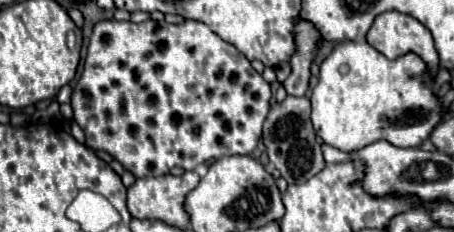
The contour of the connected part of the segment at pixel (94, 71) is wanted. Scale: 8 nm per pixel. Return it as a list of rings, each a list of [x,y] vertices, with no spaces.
[[[101,20],[93,26],[93,34],[87,48],[87,58],[83,64],[83,72],[79,76],[79,82],[71,94],[71,106],[75,112],[75,122],[85,132],[85,144],[93,150],[107,152],[115,160],[119,160],[125,170],[129,170],[135,178],[143,176],[163,176],[173,166],[181,166],[183,170],[195,170],[199,164],[205,164],[211,158],[221,156],[233,156],[233,154],[251,154],[261,140],[261,126],[269,112],[269,100],[271,100],[271,88],[263,80],[259,72],[253,70],[251,62],[239,54],[237,49],[221,40],[217,34],[213,34],[203,22],[197,20],[185,20],[183,24],[167,24],[167,22],[155,22],[145,20],[141,24],[135,22],[117,22],[117,20]]]

